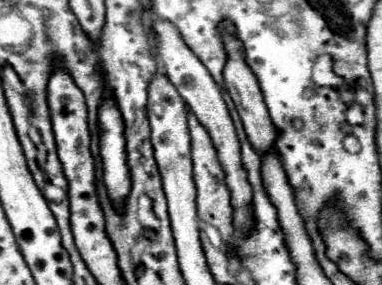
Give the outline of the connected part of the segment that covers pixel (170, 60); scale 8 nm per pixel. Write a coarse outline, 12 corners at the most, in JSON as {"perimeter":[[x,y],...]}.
{"perimeter":[[153,19],[167,79],[207,129],[233,225],[255,225],[253,191],[229,109],[171,23]]}

